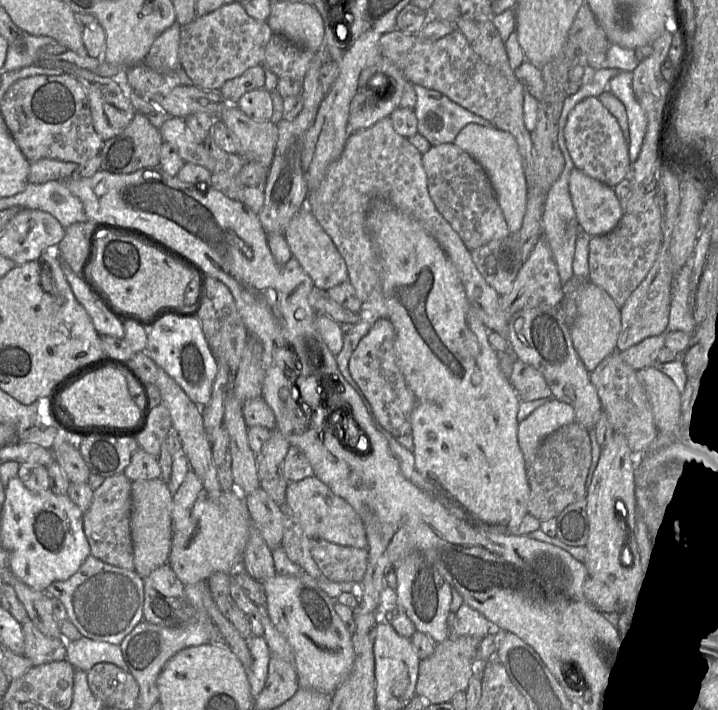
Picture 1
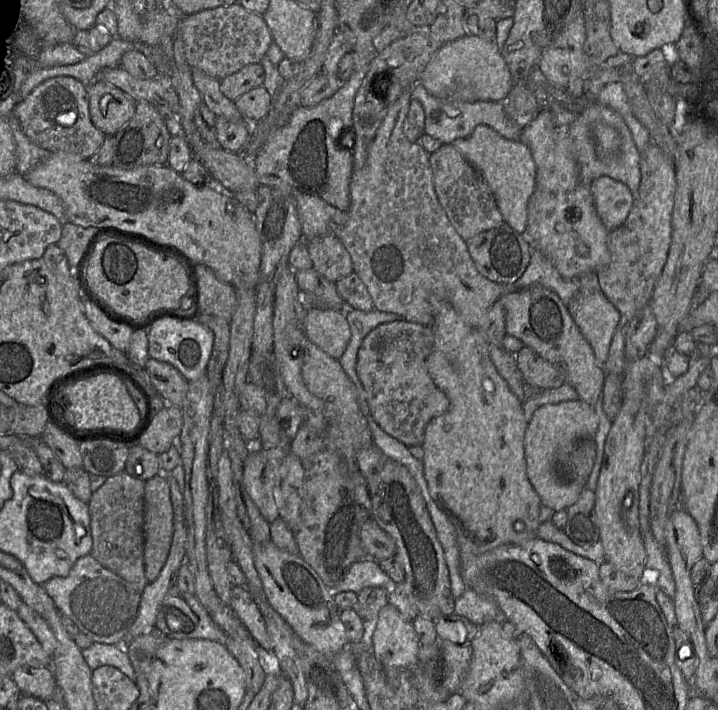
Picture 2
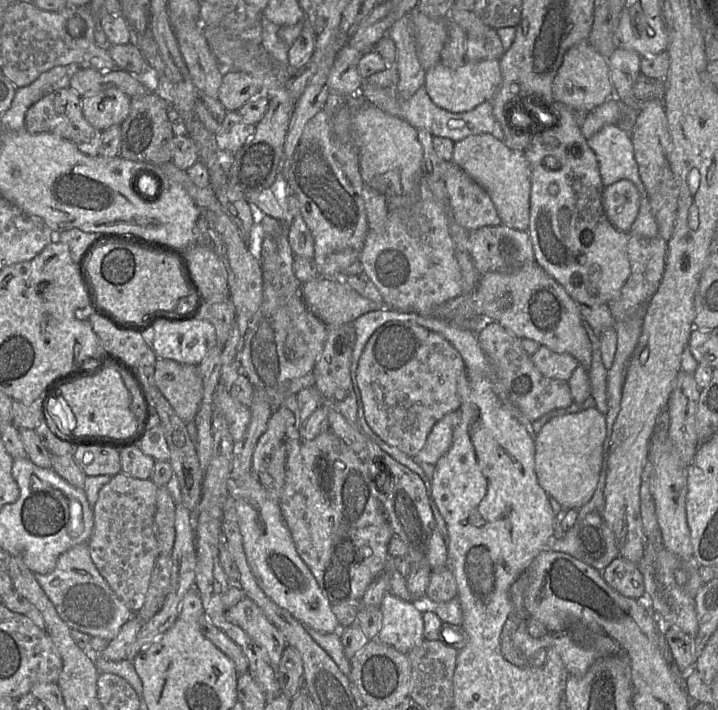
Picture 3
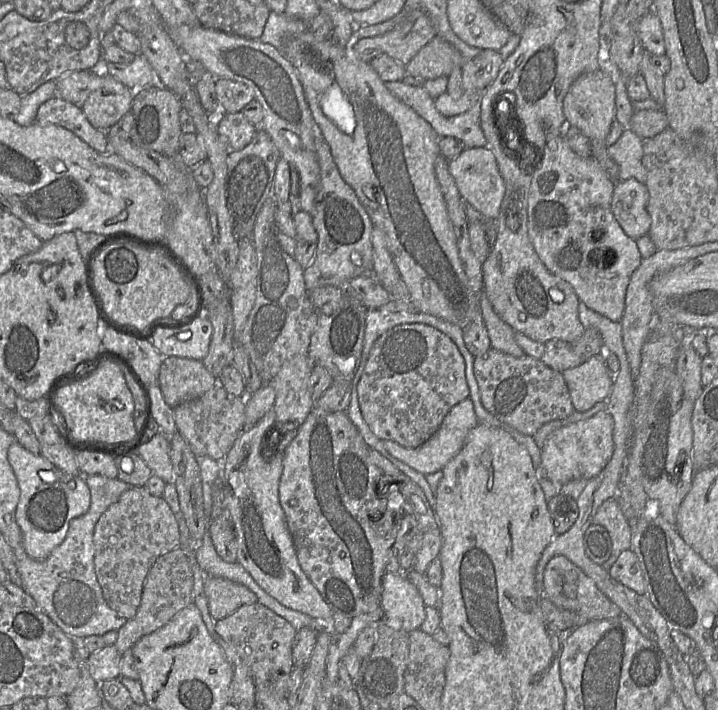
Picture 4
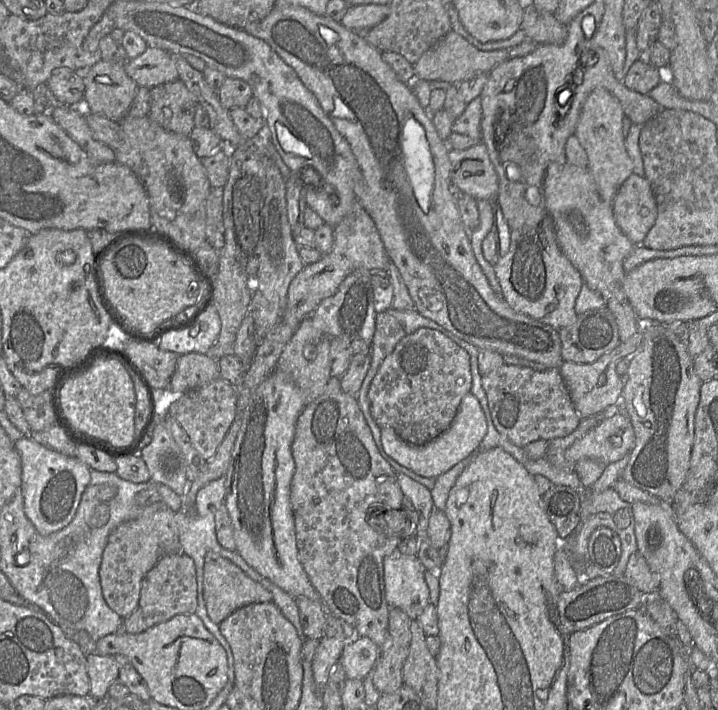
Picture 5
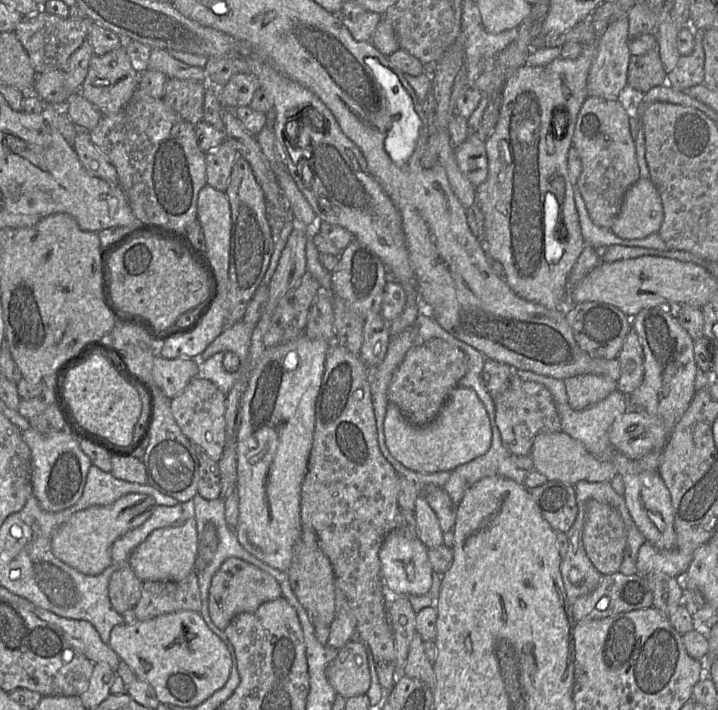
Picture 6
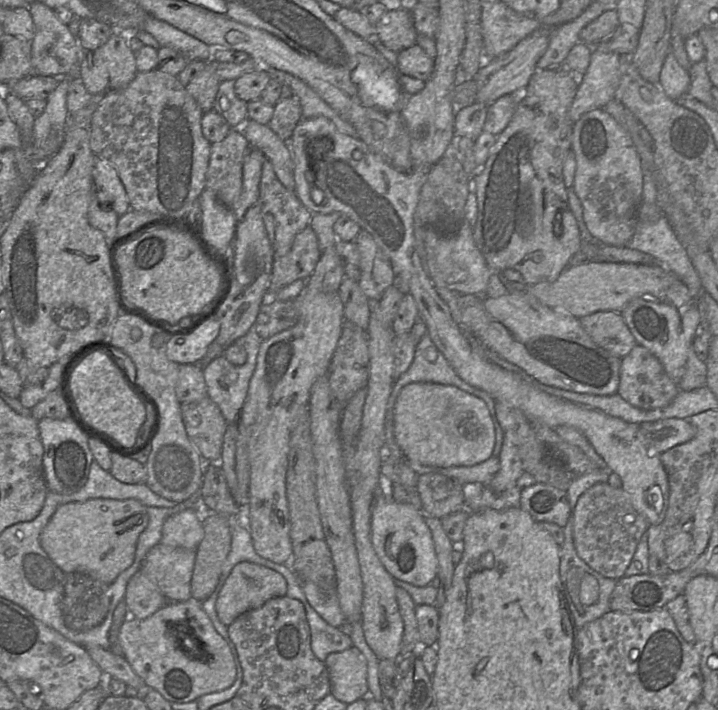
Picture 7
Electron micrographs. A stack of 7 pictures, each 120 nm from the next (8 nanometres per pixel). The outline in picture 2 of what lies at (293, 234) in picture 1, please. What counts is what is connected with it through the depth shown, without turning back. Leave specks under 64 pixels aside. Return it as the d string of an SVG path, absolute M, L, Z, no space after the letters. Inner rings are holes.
M328 233L305 242L312 267L327 280L337 282L354 272L349 252L334 234Z

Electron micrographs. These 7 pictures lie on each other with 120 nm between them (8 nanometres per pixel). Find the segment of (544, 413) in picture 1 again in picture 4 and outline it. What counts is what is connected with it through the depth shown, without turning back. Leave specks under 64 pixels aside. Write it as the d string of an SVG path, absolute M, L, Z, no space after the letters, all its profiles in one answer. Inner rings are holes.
M607 411L571 423L552 432L541 447L541 469L548 479L558 486L574 479L586 479L597 476L610 461L614 452L614 419Z

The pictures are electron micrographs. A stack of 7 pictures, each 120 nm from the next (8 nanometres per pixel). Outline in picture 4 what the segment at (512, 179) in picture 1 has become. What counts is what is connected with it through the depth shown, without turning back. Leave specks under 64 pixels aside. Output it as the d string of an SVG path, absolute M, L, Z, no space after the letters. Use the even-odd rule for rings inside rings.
M487 147L465 149L459 156L449 160L448 170L464 201L480 212L484 219L495 221L500 213L505 184L492 151Z

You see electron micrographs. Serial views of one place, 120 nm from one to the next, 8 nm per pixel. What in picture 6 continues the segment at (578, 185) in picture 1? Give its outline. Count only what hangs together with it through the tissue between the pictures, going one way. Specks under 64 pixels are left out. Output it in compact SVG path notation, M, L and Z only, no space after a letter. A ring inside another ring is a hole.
M639 178L626 192L610 230L623 239L642 239L657 233L664 210L658 190L650 179Z

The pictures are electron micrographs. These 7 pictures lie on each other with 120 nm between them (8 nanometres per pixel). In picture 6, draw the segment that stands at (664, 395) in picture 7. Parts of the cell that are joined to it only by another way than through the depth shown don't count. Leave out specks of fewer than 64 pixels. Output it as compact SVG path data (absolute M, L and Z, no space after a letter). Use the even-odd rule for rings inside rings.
M633 328L624 340L618 360L621 374L617 390L628 396L641 385L644 378L644 352Z

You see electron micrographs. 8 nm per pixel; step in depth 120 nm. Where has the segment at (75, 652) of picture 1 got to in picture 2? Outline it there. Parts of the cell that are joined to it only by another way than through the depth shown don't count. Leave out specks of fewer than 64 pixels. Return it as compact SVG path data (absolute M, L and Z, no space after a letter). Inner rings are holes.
M94 642L82 650L82 655L92 671L104 665L113 666L136 683L134 668L123 645Z

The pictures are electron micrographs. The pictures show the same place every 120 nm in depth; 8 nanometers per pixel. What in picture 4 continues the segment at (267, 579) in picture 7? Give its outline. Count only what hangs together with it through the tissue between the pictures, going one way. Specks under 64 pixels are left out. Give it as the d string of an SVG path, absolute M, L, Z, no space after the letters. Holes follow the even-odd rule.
M206 576L203 589L215 621L231 615L243 605L257 603L256 594L249 588L222 577Z

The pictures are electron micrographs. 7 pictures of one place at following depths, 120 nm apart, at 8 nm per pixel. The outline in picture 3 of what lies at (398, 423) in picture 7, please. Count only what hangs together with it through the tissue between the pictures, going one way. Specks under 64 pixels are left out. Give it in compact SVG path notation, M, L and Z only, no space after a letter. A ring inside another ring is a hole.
M459 411L450 412L440 419L431 429L424 447L413 456L413 460L435 465L449 450L453 440L453 431L460 420Z

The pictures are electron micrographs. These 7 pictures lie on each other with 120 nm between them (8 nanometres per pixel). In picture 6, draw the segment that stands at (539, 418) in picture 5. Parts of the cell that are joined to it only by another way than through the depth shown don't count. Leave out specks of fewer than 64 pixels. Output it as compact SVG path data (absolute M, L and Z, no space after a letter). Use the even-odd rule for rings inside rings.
M523 381L519 386L510 385L494 399L495 421L505 448L513 455L531 453L534 439L541 432L560 432L560 418L551 392L542 384Z

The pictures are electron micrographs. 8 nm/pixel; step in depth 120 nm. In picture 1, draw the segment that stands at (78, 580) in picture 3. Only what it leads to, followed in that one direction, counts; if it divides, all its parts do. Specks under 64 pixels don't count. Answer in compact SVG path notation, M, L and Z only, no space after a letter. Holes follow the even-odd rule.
M92 554L69 579L52 582L46 592L63 603L81 635L93 640L119 645L144 620L144 579L135 570L107 564Z

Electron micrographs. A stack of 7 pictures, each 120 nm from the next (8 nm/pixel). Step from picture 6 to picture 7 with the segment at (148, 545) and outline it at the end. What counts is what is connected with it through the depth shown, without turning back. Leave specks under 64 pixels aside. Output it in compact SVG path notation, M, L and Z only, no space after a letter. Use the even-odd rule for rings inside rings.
M158 543L146 554L140 572L153 581L169 602L192 597L191 580L196 550Z

